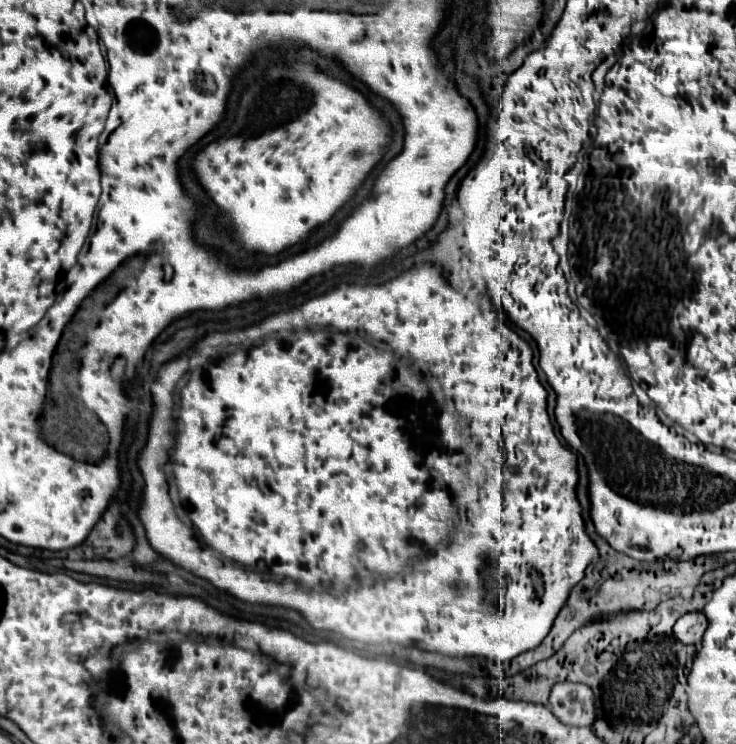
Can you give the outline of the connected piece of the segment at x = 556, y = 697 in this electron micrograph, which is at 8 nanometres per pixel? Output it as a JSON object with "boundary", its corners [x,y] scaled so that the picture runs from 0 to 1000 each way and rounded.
{"boundary":[[[758,917],[747,930],[747,954],[774,976],[804,976],[810,970],[807,930],[788,917]]]}

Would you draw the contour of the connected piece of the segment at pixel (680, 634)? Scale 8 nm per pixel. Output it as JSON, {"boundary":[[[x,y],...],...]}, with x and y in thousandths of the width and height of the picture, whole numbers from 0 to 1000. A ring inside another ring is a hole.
{"boundary":[[[935,823],[918,833],[918,839],[913,841],[913,849],[927,866],[948,868],[954,863],[959,841],[962,841],[962,833],[954,823]]]}

